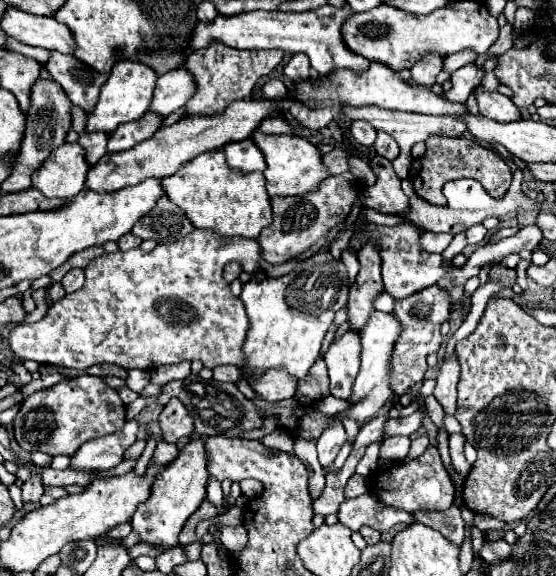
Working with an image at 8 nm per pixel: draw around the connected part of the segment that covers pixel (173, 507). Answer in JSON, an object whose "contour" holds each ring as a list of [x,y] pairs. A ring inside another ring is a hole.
{"contour":[[[191,438],[189,444],[183,450],[179,450],[177,458],[173,462],[169,462],[167,468],[155,476],[149,500],[139,504],[133,518],[131,518],[133,530],[141,536],[143,542],[149,542],[155,546],[179,544],[177,536],[179,536],[185,520],[205,500],[205,486],[209,480],[207,466],[209,466],[209,454],[205,450],[205,440],[203,438]]]}

